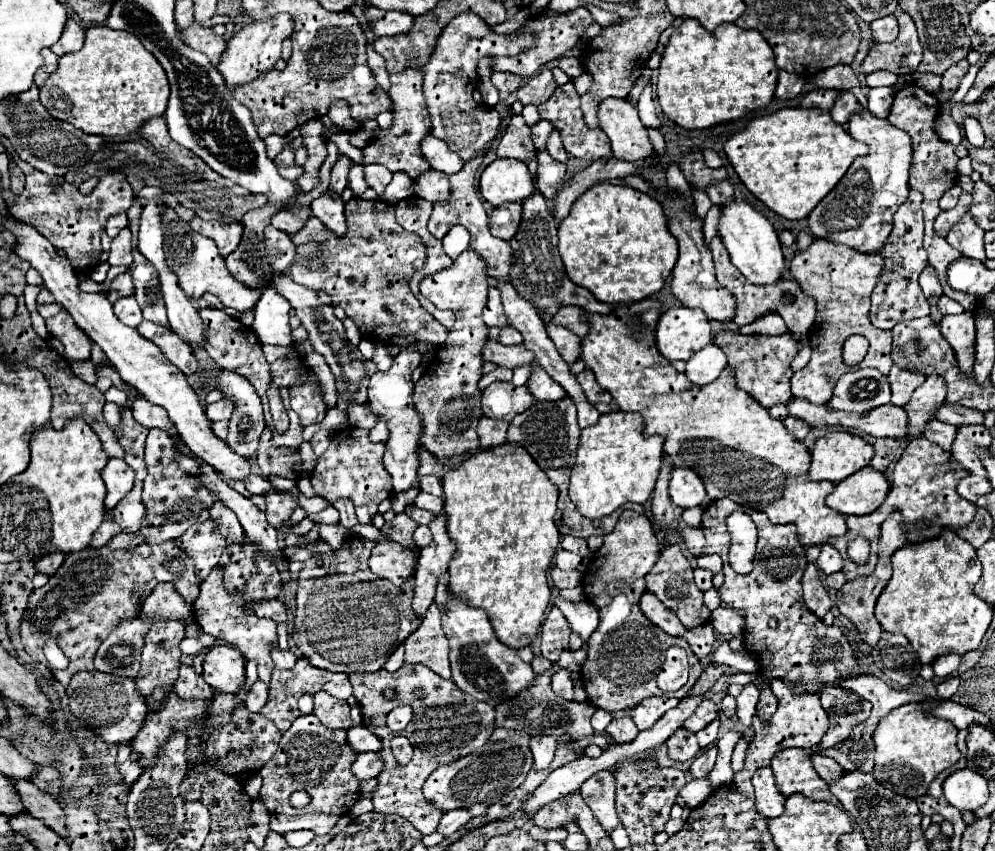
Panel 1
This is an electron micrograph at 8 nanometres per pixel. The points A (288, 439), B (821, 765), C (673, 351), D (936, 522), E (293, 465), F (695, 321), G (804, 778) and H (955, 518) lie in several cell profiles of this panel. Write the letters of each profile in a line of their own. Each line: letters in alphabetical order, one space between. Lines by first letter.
A
B
C F
D H
E
G

